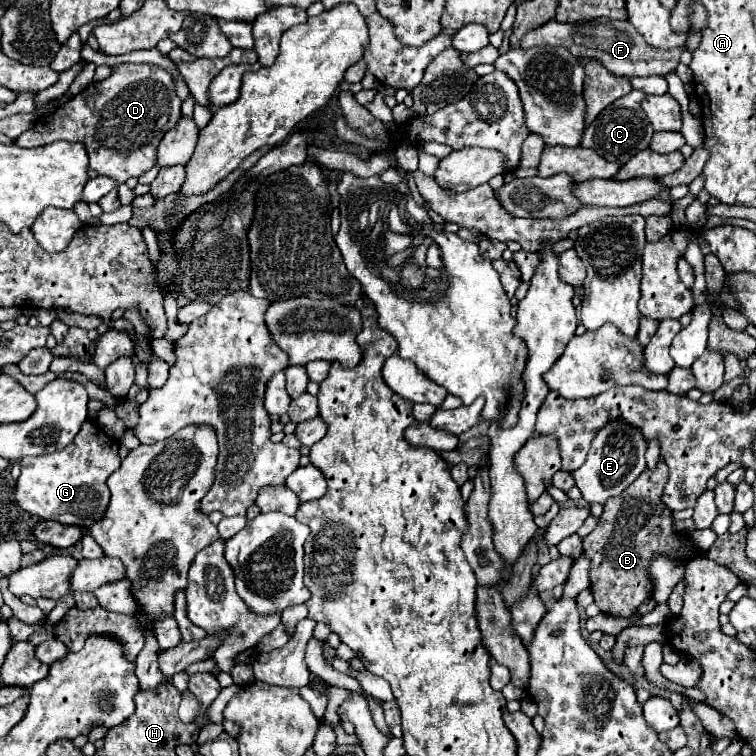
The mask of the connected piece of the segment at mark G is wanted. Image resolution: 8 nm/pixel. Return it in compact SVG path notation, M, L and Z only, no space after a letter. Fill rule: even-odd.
M86 420L66 450L20 460L22 474L16 484L18 506L42 520L74 524L82 530L90 530L90 526L98 522L108 508L110 490L106 480L114 470L120 468L122 460L118 456L118 448L118 440L106 436L98 424Z

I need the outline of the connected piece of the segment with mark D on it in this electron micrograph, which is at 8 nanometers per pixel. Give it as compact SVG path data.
M120 64L112 76L90 84L54 114L40 116L16 144L36 148L58 140L82 142L90 156L90 168L116 182L140 176L156 164L156 148L162 136L180 120L182 100L176 94L172 74L154 64Z

